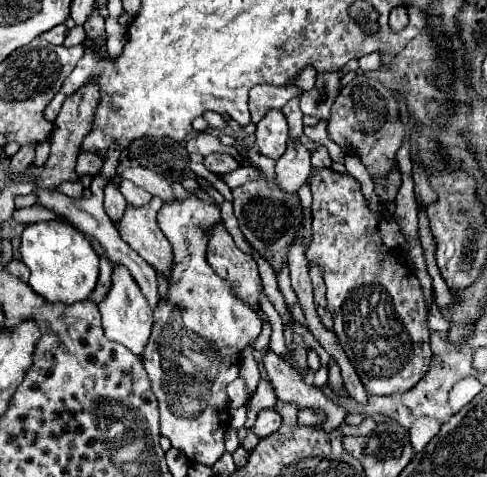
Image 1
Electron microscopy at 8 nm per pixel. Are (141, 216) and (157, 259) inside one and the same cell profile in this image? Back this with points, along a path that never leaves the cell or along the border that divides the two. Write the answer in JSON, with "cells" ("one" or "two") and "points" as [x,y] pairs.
{"cells":"one","points":[[146,239]]}

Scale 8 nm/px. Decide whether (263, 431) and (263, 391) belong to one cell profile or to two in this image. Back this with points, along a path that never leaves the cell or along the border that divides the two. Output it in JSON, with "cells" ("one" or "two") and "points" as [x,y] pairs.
{"cells":"two","points":[[252,428],[254,426],[254,423],[256,422],[258,413],[260,411],[263,411],[267,408],[275,407]]}

